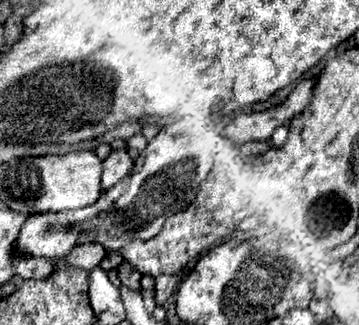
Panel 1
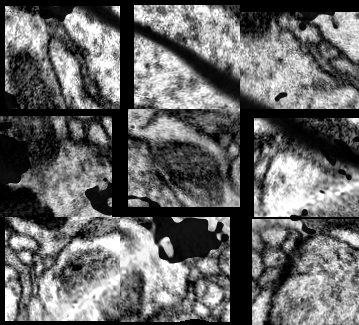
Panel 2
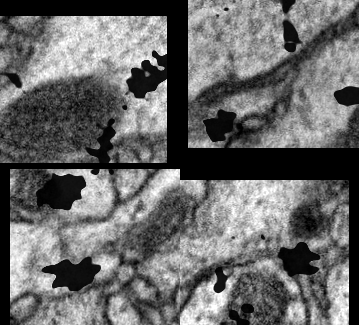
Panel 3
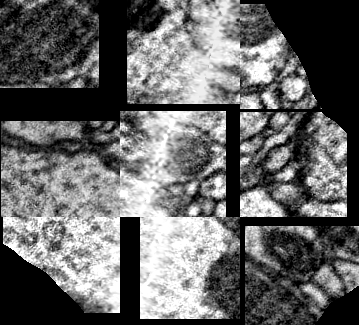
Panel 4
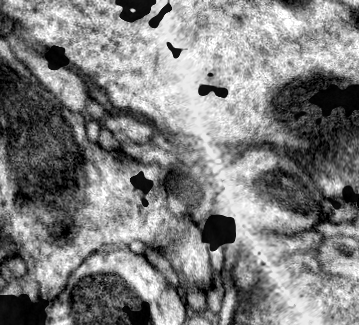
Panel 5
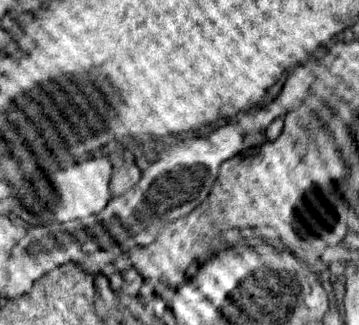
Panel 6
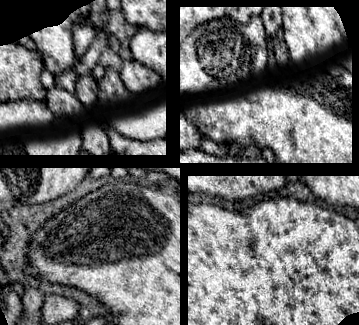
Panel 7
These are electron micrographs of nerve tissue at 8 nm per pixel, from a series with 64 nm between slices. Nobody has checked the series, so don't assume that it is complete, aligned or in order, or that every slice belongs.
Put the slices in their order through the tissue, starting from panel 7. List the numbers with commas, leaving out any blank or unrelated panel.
7, 3, 1, 6, 2, 4, 5

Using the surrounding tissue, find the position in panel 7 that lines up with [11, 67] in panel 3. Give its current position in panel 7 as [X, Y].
[60, 298]

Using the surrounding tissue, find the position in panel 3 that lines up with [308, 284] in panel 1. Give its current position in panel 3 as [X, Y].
[303, 311]

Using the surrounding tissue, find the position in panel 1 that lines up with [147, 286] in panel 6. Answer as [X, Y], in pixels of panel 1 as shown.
[148, 279]

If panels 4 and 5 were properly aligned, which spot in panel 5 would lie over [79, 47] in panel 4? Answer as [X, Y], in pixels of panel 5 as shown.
[70, 164]

